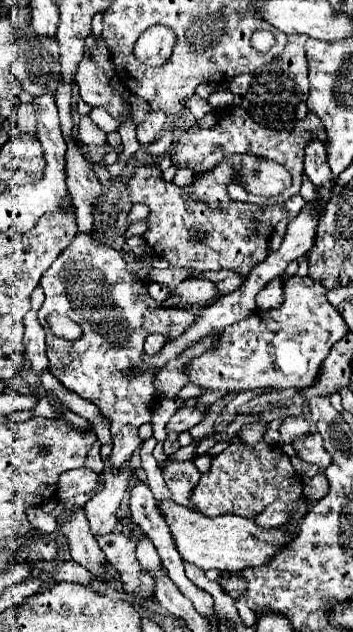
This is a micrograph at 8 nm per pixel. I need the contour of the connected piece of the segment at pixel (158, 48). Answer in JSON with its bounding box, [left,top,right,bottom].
[134,25,178,67]

